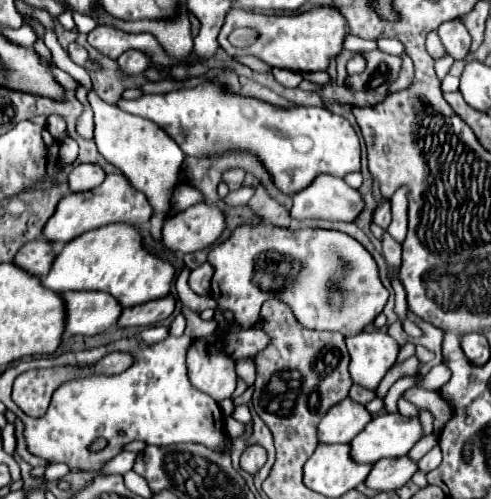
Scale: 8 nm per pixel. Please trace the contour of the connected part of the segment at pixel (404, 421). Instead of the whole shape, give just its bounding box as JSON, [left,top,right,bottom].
[351,413,423,463]

